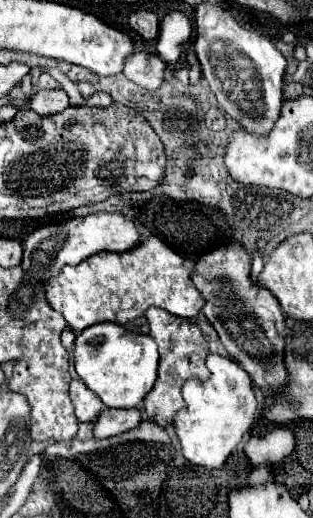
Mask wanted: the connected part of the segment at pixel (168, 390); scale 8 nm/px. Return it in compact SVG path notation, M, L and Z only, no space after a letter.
M149 308L145 312L145 316L149 320L151 336L159 346L161 360L159 360L159 378L157 378L153 390L149 392L149 396L143 400L143 404L145 404L145 412L147 412L149 420L153 420L161 428L167 428L173 424L175 414L185 408L185 402L181 398L183 382L187 382L191 378L197 378L197 380L209 378L209 370L205 366L209 346L195 322L173 316L161 308Z

